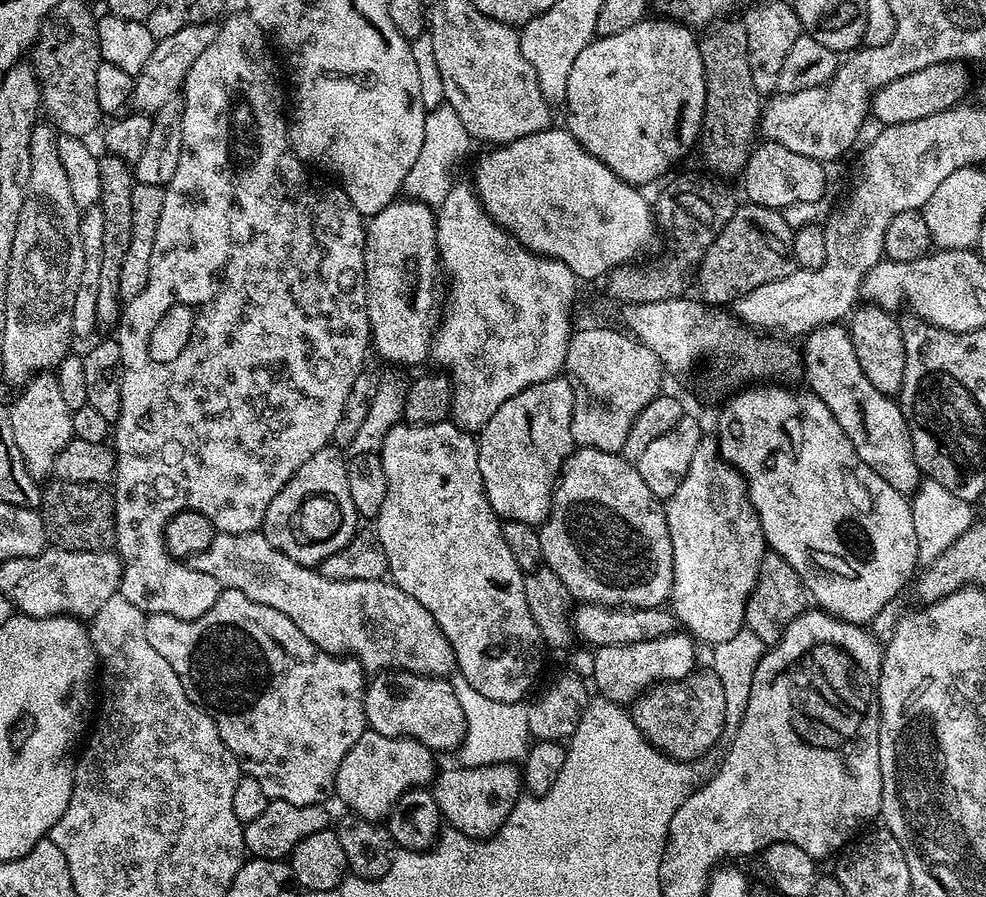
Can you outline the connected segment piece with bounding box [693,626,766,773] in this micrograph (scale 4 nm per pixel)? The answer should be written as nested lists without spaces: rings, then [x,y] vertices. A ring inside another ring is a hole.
[[[746,626],[740,628],[737,634],[734,634],[734,637],[713,647],[714,656],[710,666],[719,681],[722,682],[722,690],[725,691],[726,713],[718,742],[714,742],[714,745],[710,746],[706,754],[693,761],[693,764],[700,768],[708,768],[709,773],[714,773],[720,768],[734,744],[735,735],[738,734],[742,718],[745,717],[746,705],[750,700],[750,688],[753,685],[754,671],[757,669],[758,662],[761,661],[765,651],[766,645]]]

